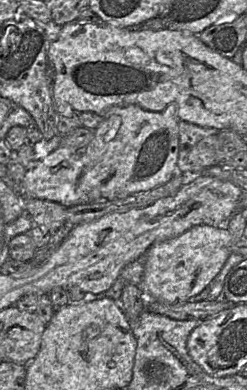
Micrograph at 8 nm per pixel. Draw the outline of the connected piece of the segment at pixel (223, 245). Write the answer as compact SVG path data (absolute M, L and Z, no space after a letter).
M227 222L217 227L198 225L190 228L177 237L154 243L144 254L144 273L141 285L137 286L147 292L158 302L167 304L184 303L205 289L218 275L230 251L231 234Z

